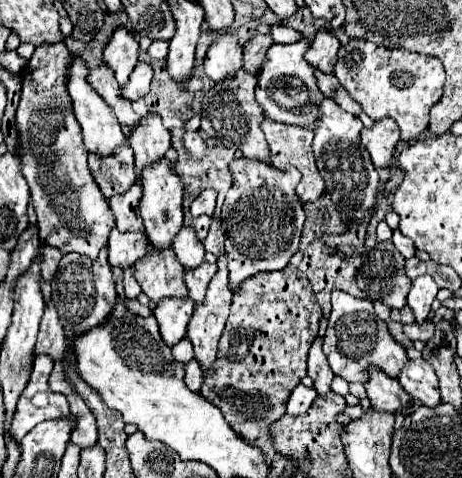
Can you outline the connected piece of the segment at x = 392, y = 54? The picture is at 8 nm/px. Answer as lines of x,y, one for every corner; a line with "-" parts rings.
351,39
347,45
341,45
333,75
373,121
383,119
385,115
393,117
401,129
401,139
405,141
419,137
427,129
429,109
443,95
445,83
445,71
439,59
405,49
379,47
365,39

